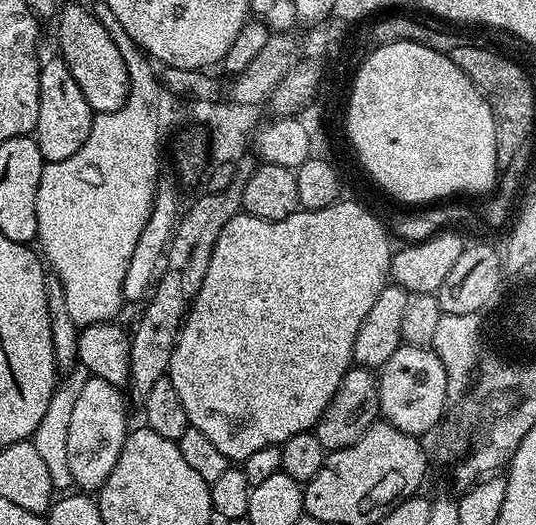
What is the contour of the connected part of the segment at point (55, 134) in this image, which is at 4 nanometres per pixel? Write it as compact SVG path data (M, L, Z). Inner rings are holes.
M53 56L41 63L40 76L40 112L36 127L36 141L43 159L46 162L68 160L68 156L76 156L88 140L88 132L94 123L94 109L84 100L84 92L80 92L80 84L72 72L68 72L68 64L62 62L61 57Z

